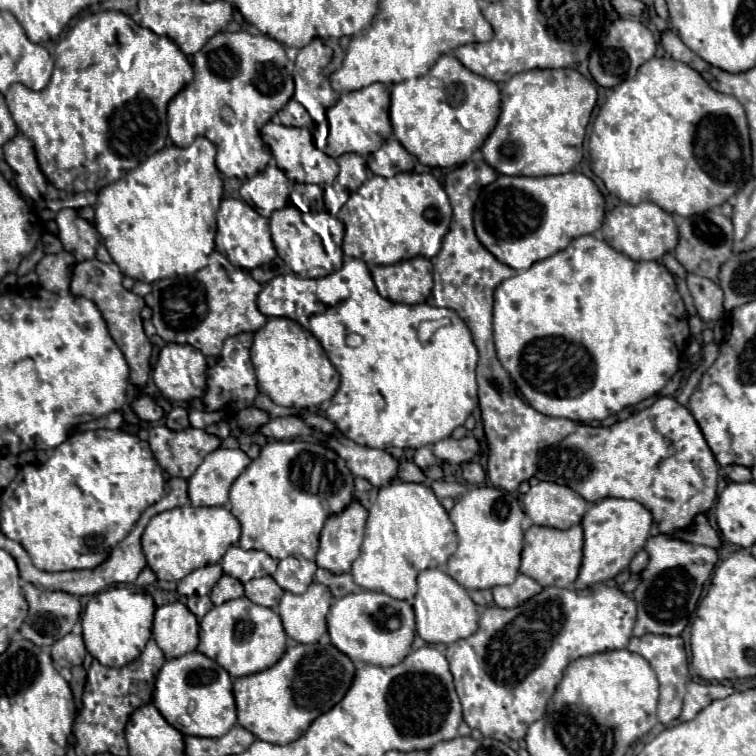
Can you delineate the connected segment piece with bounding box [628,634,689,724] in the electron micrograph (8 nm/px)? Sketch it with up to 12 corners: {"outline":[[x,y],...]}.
{"outline":[[644,634],[628,650],[660,682],[658,720],[680,716],[688,660],[680,636]]}

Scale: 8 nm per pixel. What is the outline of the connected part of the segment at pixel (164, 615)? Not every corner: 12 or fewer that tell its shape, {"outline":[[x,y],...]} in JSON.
{"outline":[[180,602],[156,610],[166,658],[198,646],[198,620]]}

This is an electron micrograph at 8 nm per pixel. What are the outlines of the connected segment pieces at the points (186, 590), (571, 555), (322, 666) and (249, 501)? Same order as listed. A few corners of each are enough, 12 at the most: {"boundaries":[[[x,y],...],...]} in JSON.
{"boundaries":[[[220,564],[198,568],[180,580],[182,596],[206,596],[222,578]],[[530,526],[520,572],[570,588],[582,562],[582,526]],[[294,644],[234,680],[238,724],[294,742],[344,698],[352,660]],[[268,442],[230,488],[240,548],[314,558],[356,502],[320,442]]]}

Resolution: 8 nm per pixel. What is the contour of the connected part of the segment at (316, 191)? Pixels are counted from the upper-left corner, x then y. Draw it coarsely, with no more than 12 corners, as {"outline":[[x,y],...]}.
{"outline":[[294,184],[290,201],[302,213],[324,212],[322,188]]}

